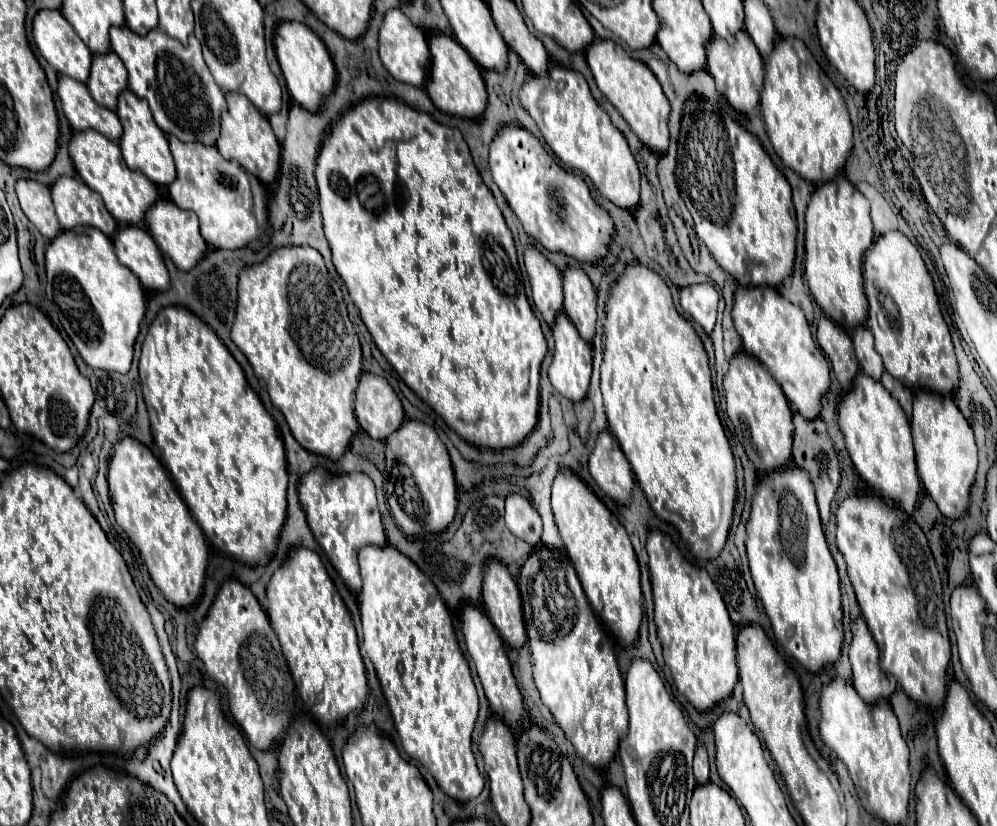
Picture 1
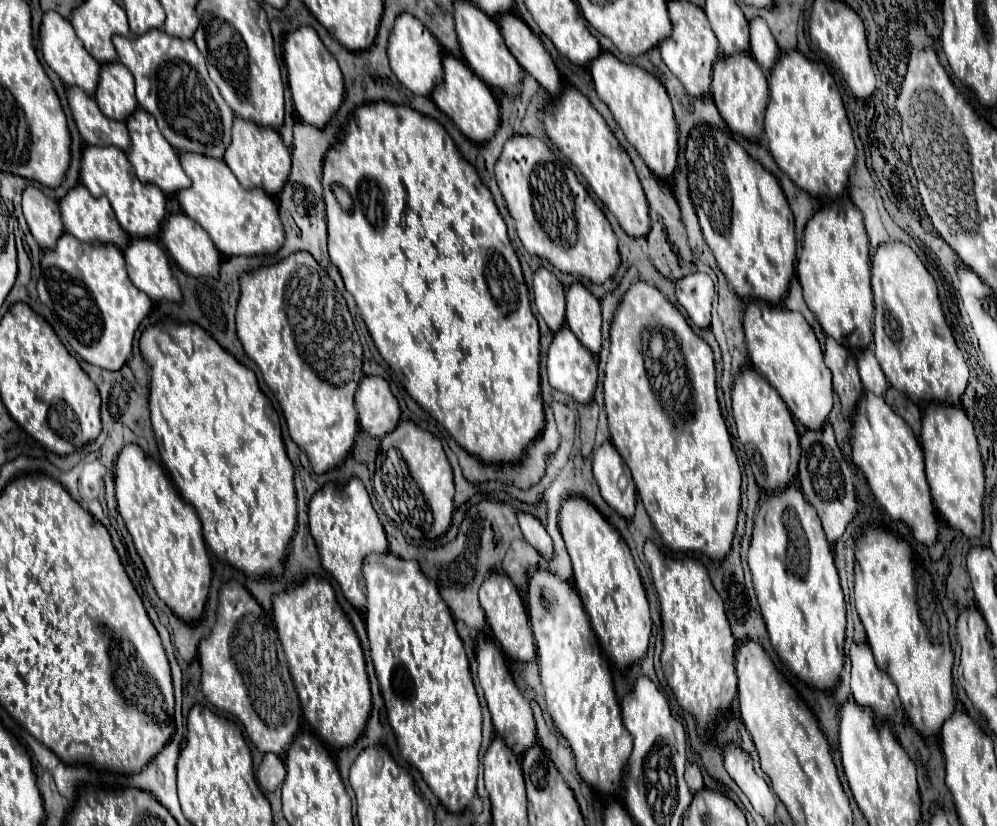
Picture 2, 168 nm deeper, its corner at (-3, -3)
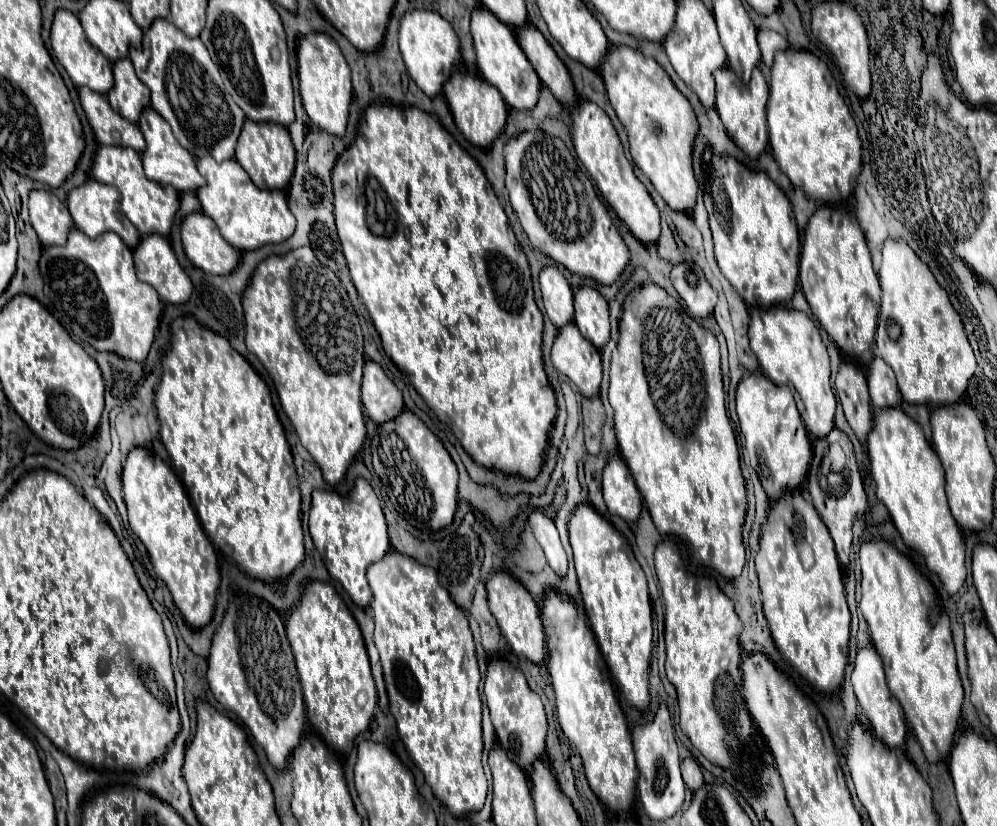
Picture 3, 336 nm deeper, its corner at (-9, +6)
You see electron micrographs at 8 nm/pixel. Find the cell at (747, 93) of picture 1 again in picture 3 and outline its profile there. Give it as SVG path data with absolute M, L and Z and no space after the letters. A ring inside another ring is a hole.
M721 67L715 73L715 83L717 83L717 101L715 101L715 107L719 111L719 117L721 117L727 133L729 133L729 137L751 159L757 159L765 151L767 139L769 139L769 133L765 129L765 101L769 101L769 85L767 85L761 69L757 67L753 71L751 81L743 83L733 71L729 71L727 67Z

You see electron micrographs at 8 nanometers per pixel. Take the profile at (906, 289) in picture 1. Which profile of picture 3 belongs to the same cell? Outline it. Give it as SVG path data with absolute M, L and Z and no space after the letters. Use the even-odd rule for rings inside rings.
M903 239L883 245L879 269L881 313L875 347L879 357L895 371L899 391L913 405L953 405L961 399L975 373L975 355L963 331L963 323L941 289L931 269Z

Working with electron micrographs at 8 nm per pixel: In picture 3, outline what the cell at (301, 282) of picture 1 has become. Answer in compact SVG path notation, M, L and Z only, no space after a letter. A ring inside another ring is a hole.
M301 247L259 263L241 297L241 305L245 309L247 323L247 349L259 357L271 375L281 407L291 419L301 445L319 463L325 481L337 485L365 441L365 417L361 405L361 377L365 365L363 333L341 279L321 265L309 247Z

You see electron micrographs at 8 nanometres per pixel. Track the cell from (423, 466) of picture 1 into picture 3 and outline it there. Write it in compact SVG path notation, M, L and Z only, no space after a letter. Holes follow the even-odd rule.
M403 411L397 419L395 419L395 433L399 435L399 439L403 439L411 459L415 461L415 465L419 467L419 471L423 473L425 477L425 485L427 489L431 491L433 495L433 501L435 501L435 509L431 513L431 519L429 519L429 527L431 529L441 529L441 527L447 527L453 523L453 515L455 515L455 509L457 509L457 479L459 479L459 473L457 473L457 467L449 455L449 451L443 447L443 443L427 429L427 425L411 411Z

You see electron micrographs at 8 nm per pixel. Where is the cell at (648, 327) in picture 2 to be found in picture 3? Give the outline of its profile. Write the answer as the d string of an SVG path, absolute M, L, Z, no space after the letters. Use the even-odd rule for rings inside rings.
M655 283L635 287L623 303L619 343L611 359L609 403L615 411L615 433L621 457L631 469L657 531L687 541L693 549L695 561L713 567L725 579L739 577L745 565L741 527L747 513L747 493L741 475L737 439L725 411L719 343Z

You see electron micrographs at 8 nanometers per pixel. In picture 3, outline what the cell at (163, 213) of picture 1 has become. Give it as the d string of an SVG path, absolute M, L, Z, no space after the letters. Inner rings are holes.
M191 213L181 223L183 249L189 261L211 275L229 275L241 253L231 247L219 233L213 219L205 213Z

